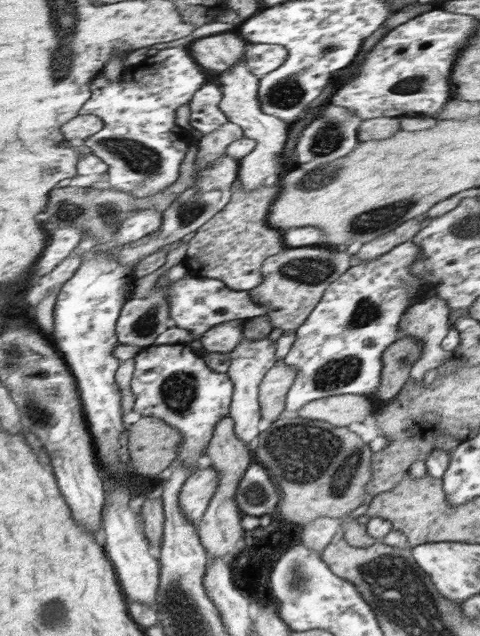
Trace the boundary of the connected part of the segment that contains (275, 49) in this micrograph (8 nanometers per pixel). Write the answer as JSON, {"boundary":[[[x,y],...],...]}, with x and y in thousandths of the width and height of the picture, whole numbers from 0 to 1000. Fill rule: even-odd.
{"boundary":[[[517,68],[508,97],[523,115],[546,121],[581,107],[594,97],[598,88],[600,83],[592,72]]]}

